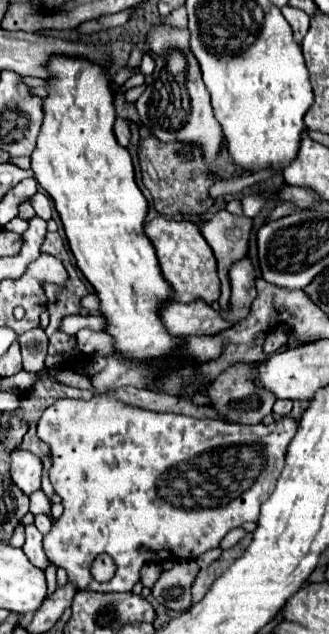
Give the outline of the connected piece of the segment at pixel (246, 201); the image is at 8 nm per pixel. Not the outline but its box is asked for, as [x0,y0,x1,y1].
[242,194,264,218]

